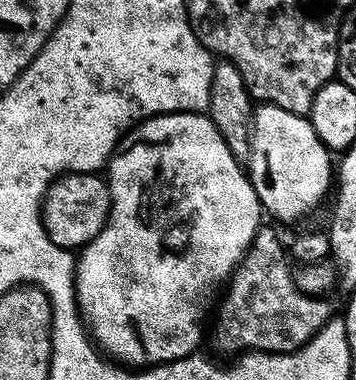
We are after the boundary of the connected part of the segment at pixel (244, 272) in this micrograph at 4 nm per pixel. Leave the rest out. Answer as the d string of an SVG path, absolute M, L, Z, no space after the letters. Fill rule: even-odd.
M269 228L259 230L245 261L230 279L225 298L218 330L227 348L237 352L291 354L308 345L332 321L329 301L309 298L296 288L287 247Z

